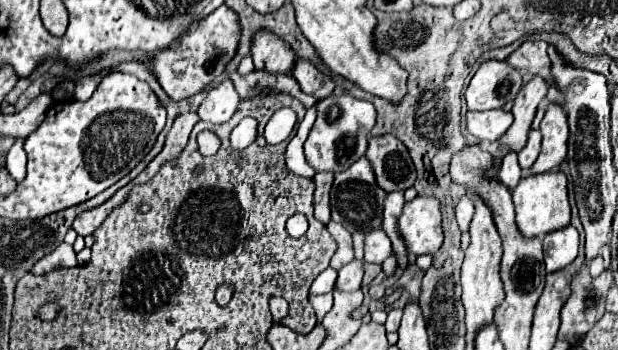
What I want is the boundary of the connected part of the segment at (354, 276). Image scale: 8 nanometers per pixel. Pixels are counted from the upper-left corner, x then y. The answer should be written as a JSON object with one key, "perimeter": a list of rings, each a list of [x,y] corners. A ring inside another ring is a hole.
{"perimeter":[[[353,260],[351,264],[339,268],[333,290],[339,290],[339,292],[355,292],[355,290],[361,290],[361,280],[363,280],[361,260]]]}

